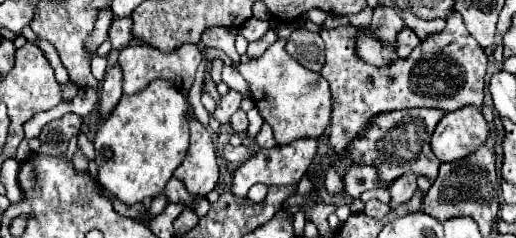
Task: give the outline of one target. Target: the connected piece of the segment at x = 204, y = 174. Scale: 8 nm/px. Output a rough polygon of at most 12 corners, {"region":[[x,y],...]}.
{"region":[[190,117],[190,147],[174,177],[208,195],[218,181],[216,149]]}

